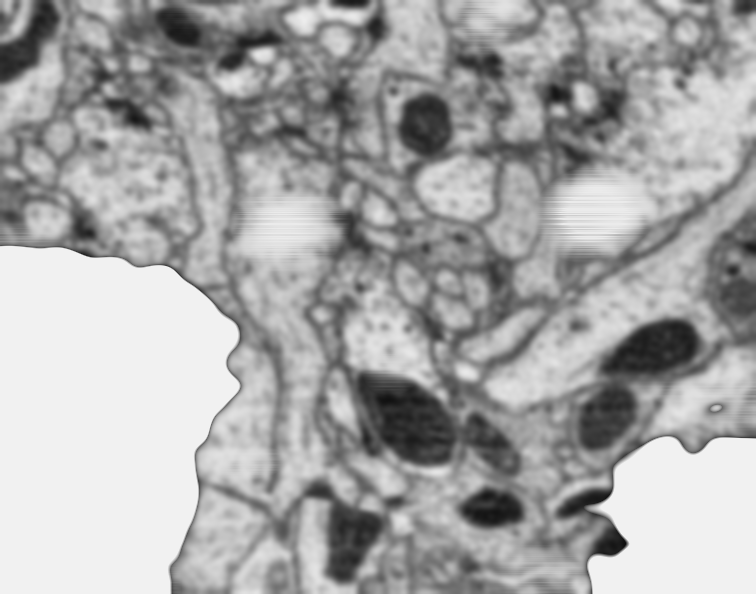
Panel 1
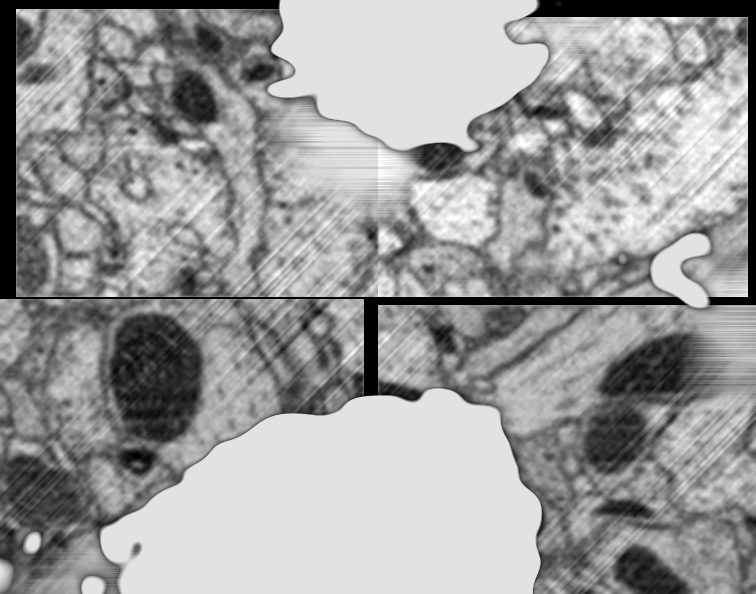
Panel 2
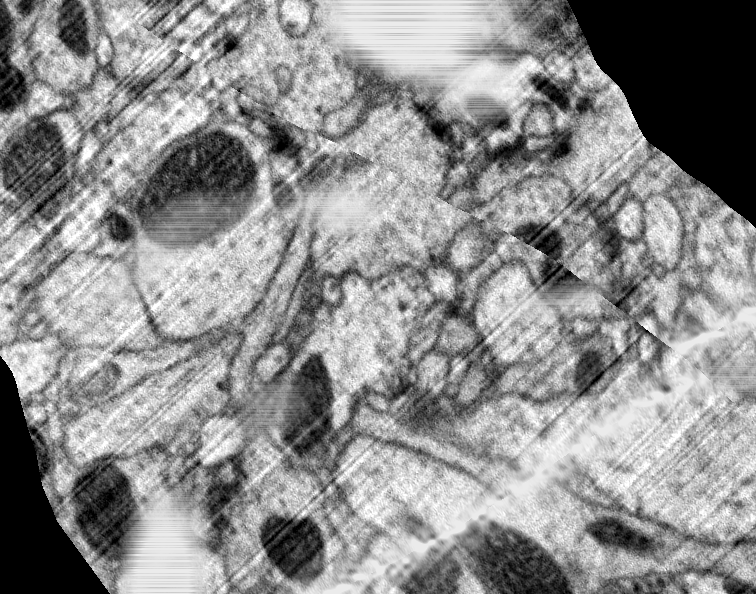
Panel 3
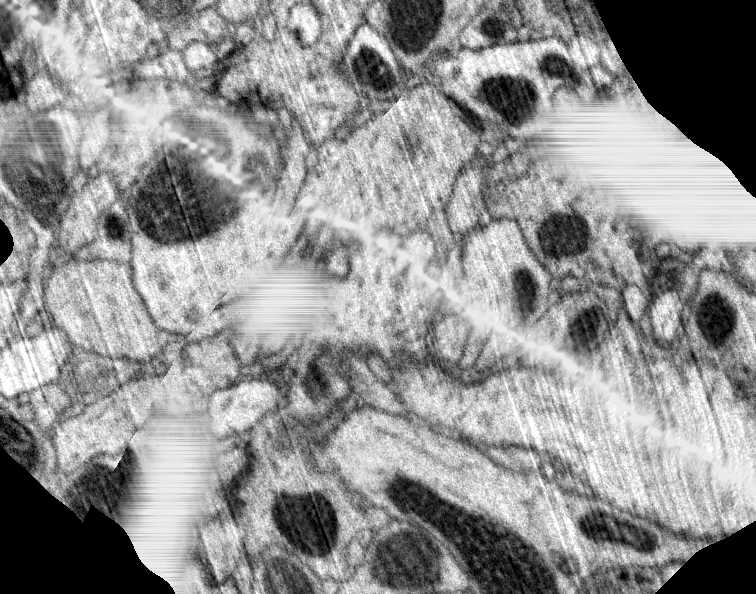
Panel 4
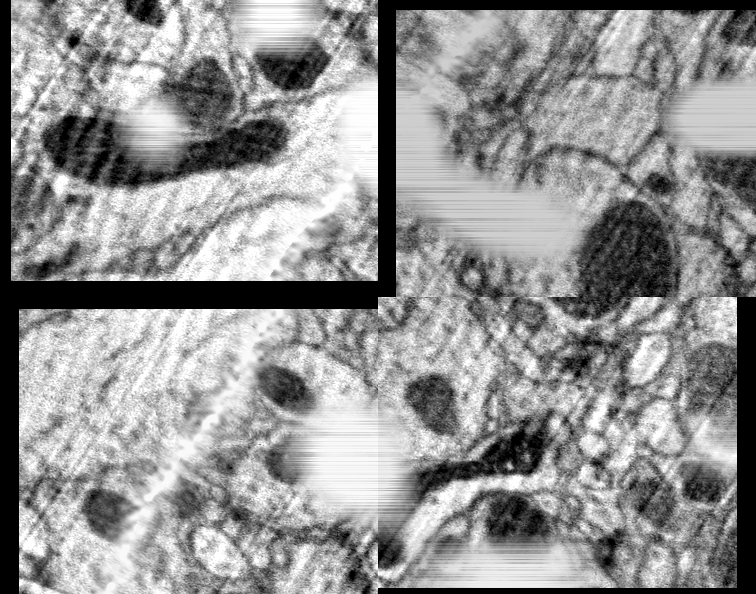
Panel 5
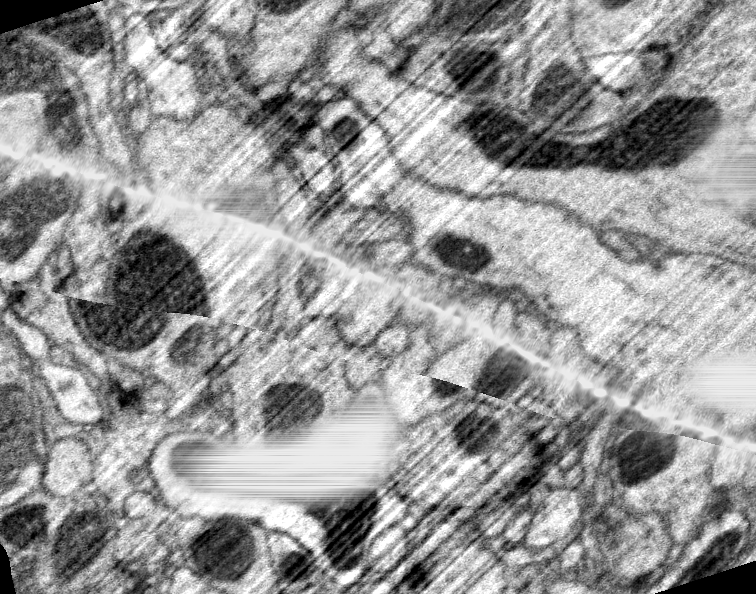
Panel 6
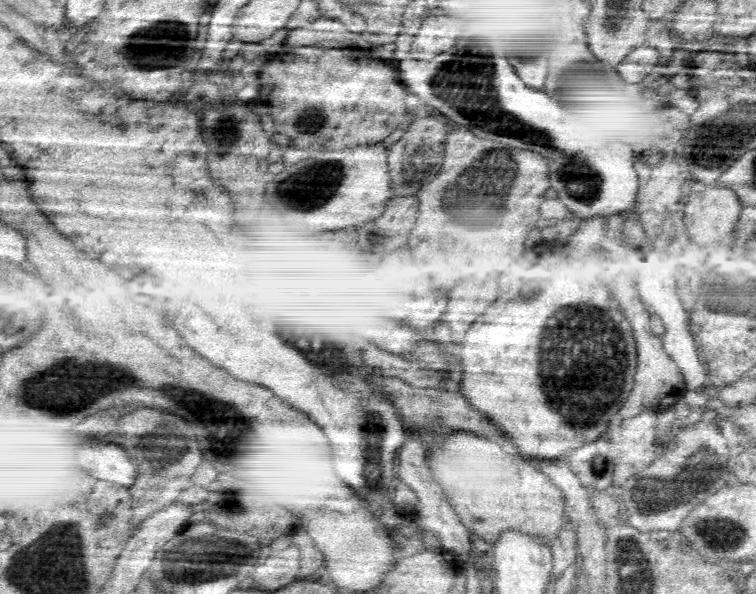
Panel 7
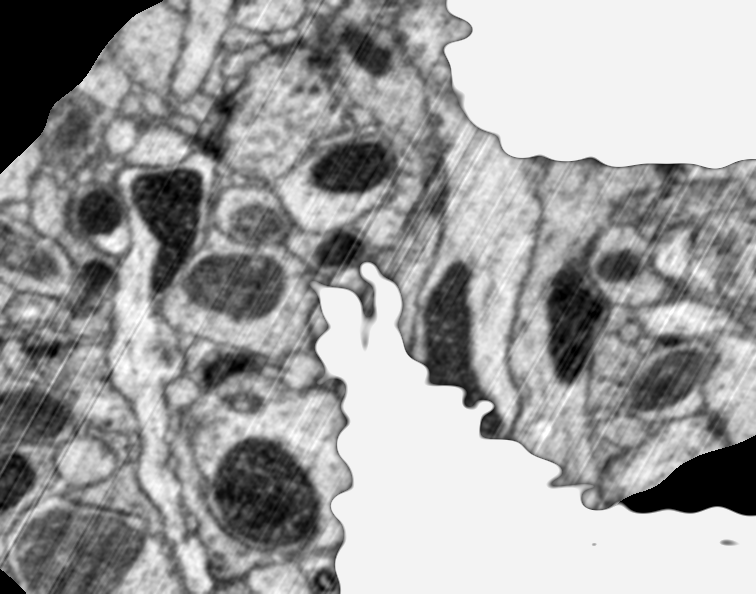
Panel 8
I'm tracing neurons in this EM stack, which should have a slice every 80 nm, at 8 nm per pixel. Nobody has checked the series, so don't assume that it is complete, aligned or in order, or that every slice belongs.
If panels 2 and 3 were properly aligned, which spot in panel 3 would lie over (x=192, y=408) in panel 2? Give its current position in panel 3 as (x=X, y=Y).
(x=194, y=241)

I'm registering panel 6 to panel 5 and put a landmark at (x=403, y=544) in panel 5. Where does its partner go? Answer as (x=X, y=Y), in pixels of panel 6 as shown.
(x=337, y=552)

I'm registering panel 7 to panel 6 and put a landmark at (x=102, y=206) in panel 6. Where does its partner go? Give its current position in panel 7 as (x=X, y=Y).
(x=609, y=470)

